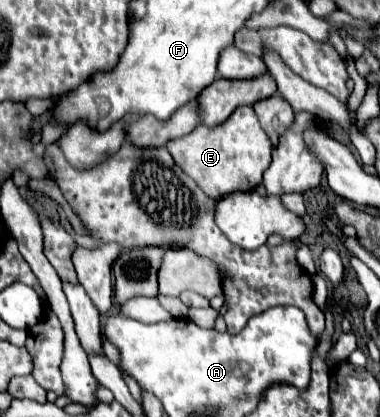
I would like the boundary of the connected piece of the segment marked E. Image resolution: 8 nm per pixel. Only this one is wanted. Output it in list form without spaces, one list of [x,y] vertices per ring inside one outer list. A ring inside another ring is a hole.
[[[237,107],[233,115],[221,125],[198,125],[185,137],[171,139],[167,145],[175,163],[193,177],[199,187],[213,199],[225,197],[235,191],[253,191],[263,183],[263,171],[271,163],[273,143],[261,129],[253,107]]]

